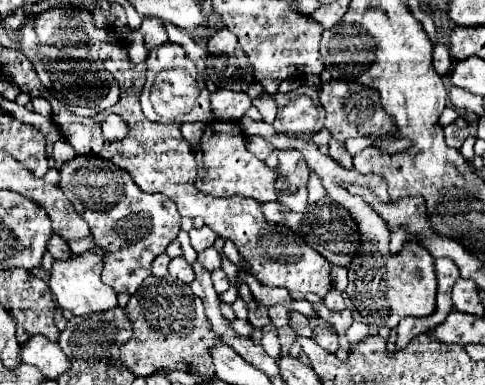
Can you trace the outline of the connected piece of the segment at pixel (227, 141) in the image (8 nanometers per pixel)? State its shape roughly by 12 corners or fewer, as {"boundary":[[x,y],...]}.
{"boundary":[[210,124],[200,140],[200,192],[276,200],[276,172],[242,130]]}

